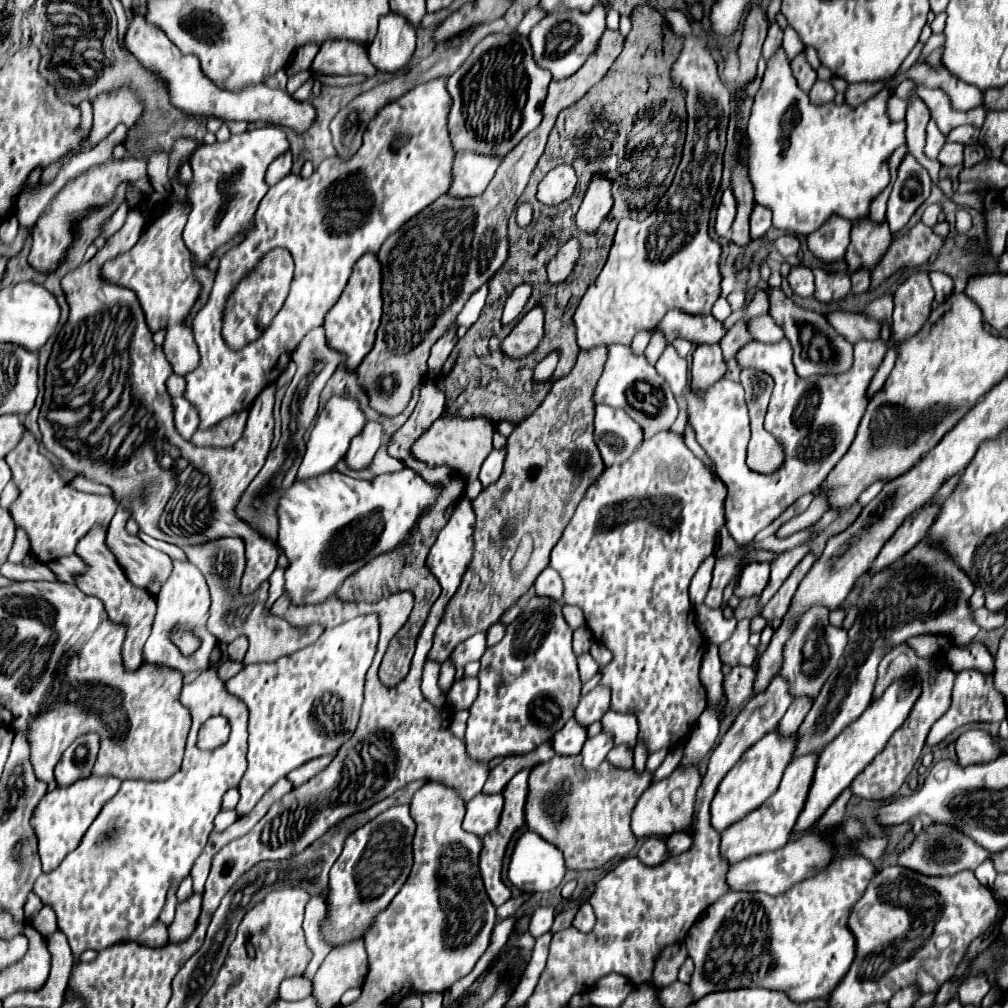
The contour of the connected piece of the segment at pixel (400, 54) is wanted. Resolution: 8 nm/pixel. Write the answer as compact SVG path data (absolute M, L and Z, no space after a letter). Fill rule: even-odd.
M391 12L379 20L379 32L367 50L371 64L379 72L397 72L413 56L415 28Z

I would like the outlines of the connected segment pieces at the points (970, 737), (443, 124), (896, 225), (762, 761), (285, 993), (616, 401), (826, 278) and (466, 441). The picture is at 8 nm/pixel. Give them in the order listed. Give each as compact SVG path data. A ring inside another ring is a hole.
M967 730L957 738L955 744L959 764L975 764L975 762L991 762L1005 754L1003 746L999 746L995 736L989 736L983 730Z
M435 78L427 84L415 86L403 98L387 104L371 122L363 134L361 148L351 158L331 156L309 176L301 178L297 174L285 176L281 182L269 188L265 198L261 200L253 226L245 232L245 238L231 246L229 252L219 262L219 270L215 276L215 284L207 304L193 318L193 332L197 346L201 344L201 362L195 370L185 376L185 394L183 398L191 402L191 406L199 412L199 430L207 430L217 426L223 418L229 418L241 410L249 410L259 392L271 382L271 378L279 378L281 372L291 362L291 354L301 342L301 338L315 326L323 324L325 314L339 300L353 264L367 252L379 250L379 246L403 226L409 218L419 214L427 204L447 192L451 184L451 164L453 164L453 148L447 132L447 112L451 106L451 96L447 92L447 78ZM399 140L399 148L393 148L393 142ZM271 248L287 248L295 258L295 276L291 282L289 296L283 308L273 318L271 326L253 342L243 346L241 350L227 348L223 344L221 334L215 330L215 312L221 314L223 302L229 290L247 274L247 268L253 268L255 262L269 252Z
M905 154L899 170L897 180L893 184L889 202L887 202L887 222L891 232L901 230L913 212L925 202L931 190L931 176L925 166L917 162L913 154Z
M771 732L763 736L759 742L755 742L743 758L727 772L727 776L721 780L717 794L711 802L711 826L717 832L723 832L731 824L739 822L745 814L759 808L779 786L783 770L793 760L793 748L795 748L795 736L781 738L779 732Z
M297 976L297 978L287 978L279 986L279 996L285 1000L303 1000L311 996L311 980Z
M611 344L607 348L607 362L603 366L603 374L595 386L593 400L595 404L607 404L615 408L623 408L639 426L645 430L647 436L671 428L677 418L677 400L671 394L667 382L657 374L657 370L645 360L645 356L635 356L629 346Z
M821 266L813 268L815 274L815 298L821 302L839 300L851 290L851 280L845 272L829 272Z
M443 418L434 422L412 445L411 454L429 468L449 466L465 476L467 482L475 482L479 468L487 454L493 450L493 424L485 418Z

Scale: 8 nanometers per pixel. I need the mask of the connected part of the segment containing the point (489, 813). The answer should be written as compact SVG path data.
M479 792L465 806L467 806L467 814L463 820L463 828L481 838L487 832L491 832L491 828L497 826L499 814L503 808L503 796Z

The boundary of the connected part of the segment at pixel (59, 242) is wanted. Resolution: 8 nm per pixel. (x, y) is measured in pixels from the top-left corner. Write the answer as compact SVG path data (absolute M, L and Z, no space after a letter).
M125 158L125 160L113 160L101 166L93 166L87 172L79 174L77 178L73 178L49 204L49 208L41 214L41 218L35 224L33 230L33 248L29 254L29 264L41 272L45 270L55 270L63 258L65 258L65 250L71 244L73 236L71 236L71 226L81 220L87 210L91 206L97 204L105 204L119 182L131 182L131 180L139 180L139 178L147 178L147 160L145 158Z

